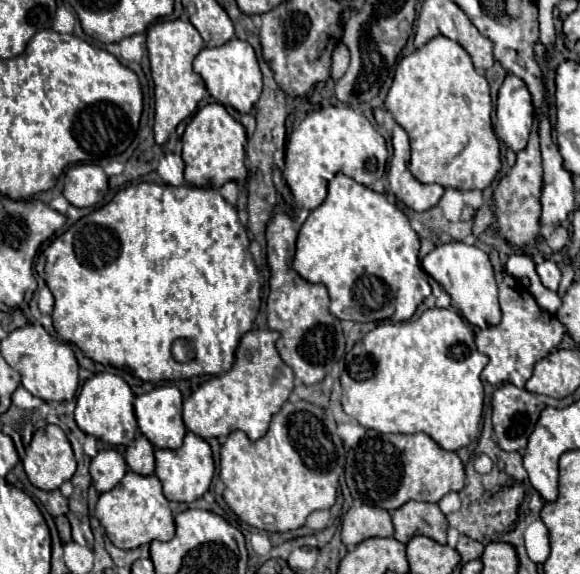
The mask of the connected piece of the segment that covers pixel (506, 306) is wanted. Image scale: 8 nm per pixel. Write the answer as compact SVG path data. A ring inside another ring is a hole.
M506 271L496 273L498 295L500 295L500 309L502 321L496 327L479 329L476 332L476 347L490 357L490 363L484 367L484 381L492 385L514 383L516 387L524 387L532 375L534 363L544 359L564 337L564 325L556 319L556 315L538 307L530 291Z

